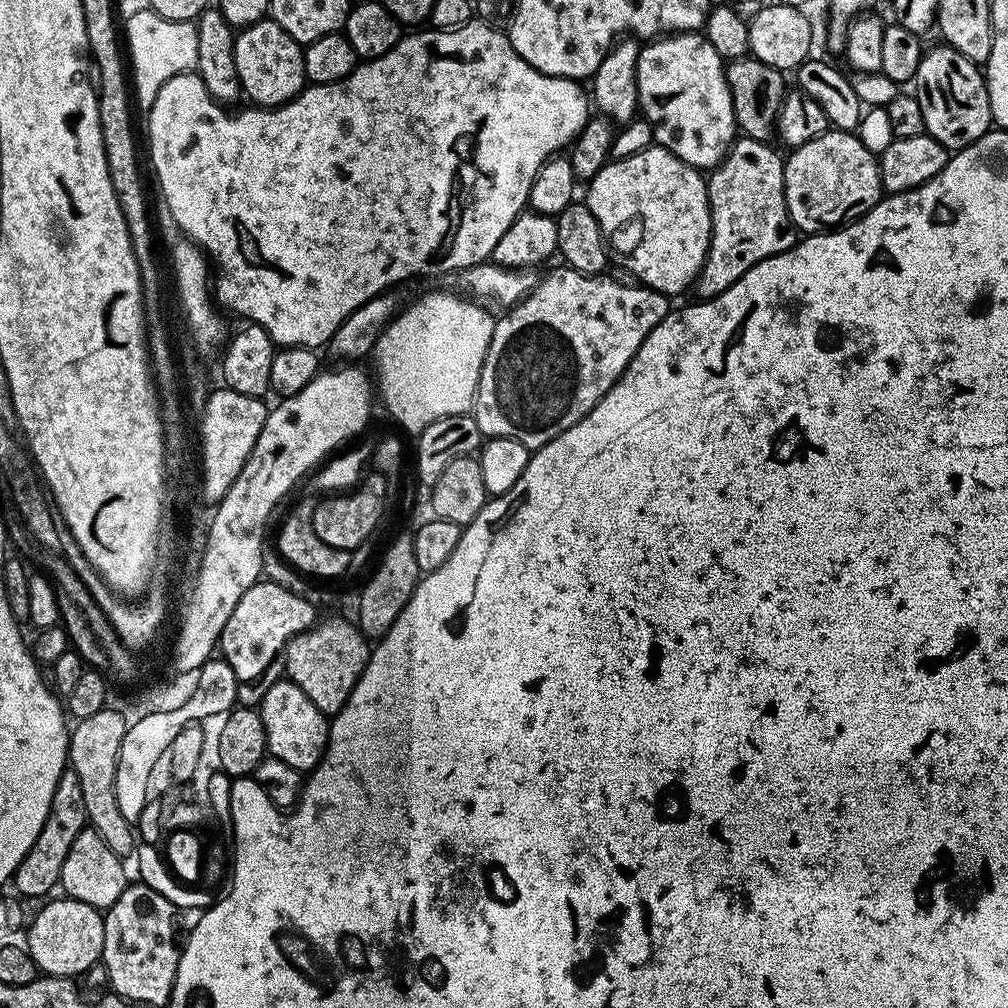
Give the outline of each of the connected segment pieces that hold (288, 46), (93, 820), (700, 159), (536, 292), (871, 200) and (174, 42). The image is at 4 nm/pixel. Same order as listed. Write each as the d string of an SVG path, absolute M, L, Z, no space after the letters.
M265 18L236 32L234 66L238 66L240 91L249 96L253 105L278 108L287 104L306 87L304 78L304 48L278 22Z
M103 708L98 714L90 714L90 718L75 721L68 737L68 764L78 774L78 782L82 782L82 798L86 802L87 823L104 839L106 846L114 850L121 858L133 855L133 825L122 816L118 802L115 800L115 770L119 747L125 724L122 714Z
M678 32L665 34L645 43L640 50L636 81L638 82L639 111L643 119L652 123L655 143L670 154L682 158L691 168L711 170L724 161L725 154L738 136L732 95L724 77L725 61L710 46L710 42L700 32Z
M567 266L559 267L496 320L476 387L474 415L481 437L514 438L530 450L558 438L558 434L570 430L570 426L594 410L597 402L618 382L634 354L638 354L650 330L668 316L669 297L658 290L623 284L611 280L608 274L587 276Z
M829 129L818 138L793 149L785 157L783 186L792 224L804 234L819 234L851 223L864 216L884 196L877 155L868 150L855 133L845 129Z
M151 10L136 12L128 20L128 44L126 40L126 52L132 55L130 60L130 76L134 81L134 96L140 99L141 109L147 110L152 107L154 98L158 90L170 78L174 78L180 72L187 72L195 69L196 59L198 58L198 38L196 37L196 26L190 20L167 20Z

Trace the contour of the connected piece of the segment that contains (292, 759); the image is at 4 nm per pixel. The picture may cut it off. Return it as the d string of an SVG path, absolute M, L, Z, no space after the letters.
M287 678L276 680L260 699L258 711L266 730L267 755L282 758L282 762L294 766L294 770L302 774L311 773L313 768L320 765L324 749L328 746L330 720L326 713L314 706L314 702L310 702L310 698L306 698L306 694L302 694L297 684Z

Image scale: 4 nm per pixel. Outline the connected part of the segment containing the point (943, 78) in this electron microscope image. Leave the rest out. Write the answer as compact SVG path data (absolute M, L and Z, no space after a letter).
M939 47L921 55L914 81L914 95L918 106L922 106L925 133L933 136L942 147L959 150L982 138L993 127L988 82L977 64L952 48Z

